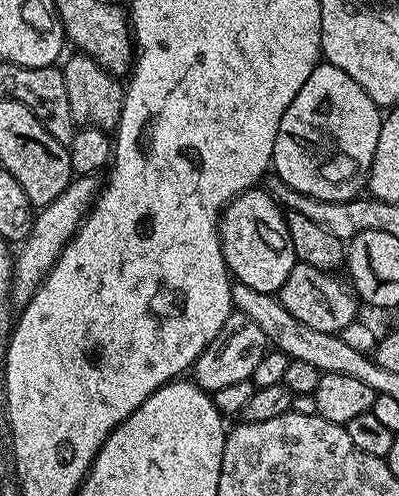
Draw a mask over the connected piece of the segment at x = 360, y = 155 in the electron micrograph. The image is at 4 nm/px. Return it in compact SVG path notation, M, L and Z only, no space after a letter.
M320 61L313 72L309 72L309 80L301 84L301 92L293 96L293 104L285 108L285 116L281 116L281 128L277 128L271 157L274 177L285 180L289 188L317 200L348 202L360 197L367 184L367 173L371 171L373 152L377 152L377 136L381 136L382 123L381 108L369 100L369 92L365 92L353 76L341 72L341 68Z

